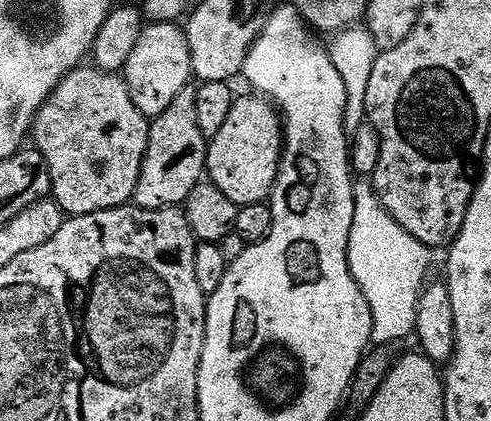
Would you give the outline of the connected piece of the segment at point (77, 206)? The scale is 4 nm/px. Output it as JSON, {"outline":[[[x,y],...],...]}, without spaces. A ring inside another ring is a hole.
{"outline":[[[80,65],[60,80],[33,123],[34,149],[47,162],[51,194],[67,216],[114,210],[116,206],[128,205],[134,199],[153,129],[149,119],[139,111],[137,104],[133,104],[126,81],[118,73],[88,66]]]}

